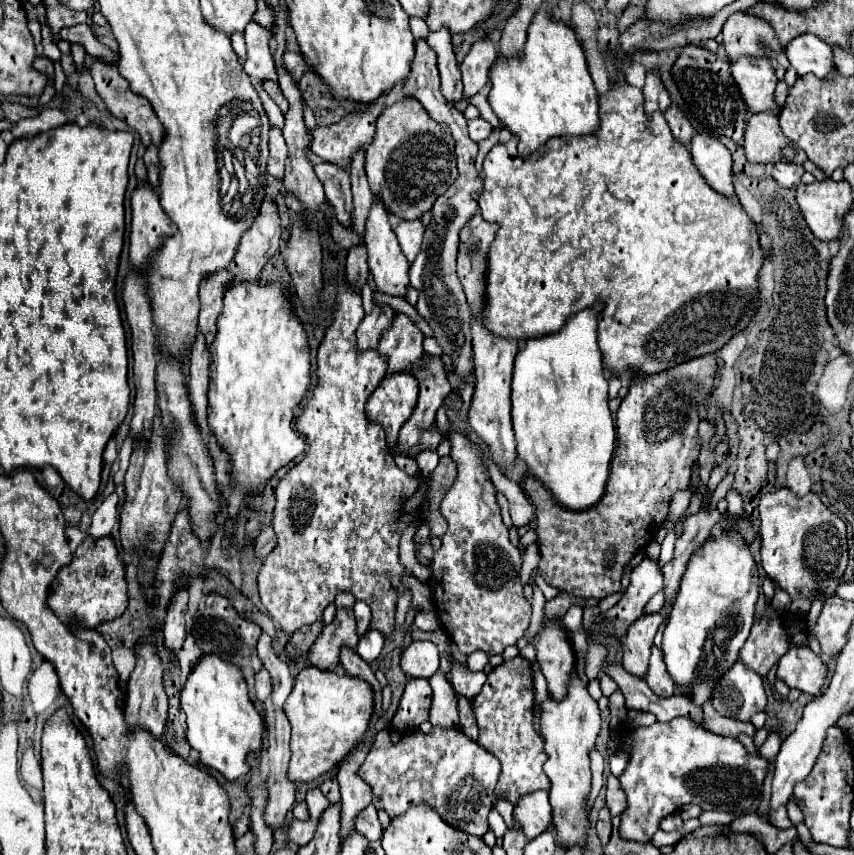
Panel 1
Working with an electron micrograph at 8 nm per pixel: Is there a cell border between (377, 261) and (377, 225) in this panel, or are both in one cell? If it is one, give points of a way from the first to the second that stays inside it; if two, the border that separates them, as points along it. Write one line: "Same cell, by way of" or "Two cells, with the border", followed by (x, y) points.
Same cell, by way of (381, 244)

